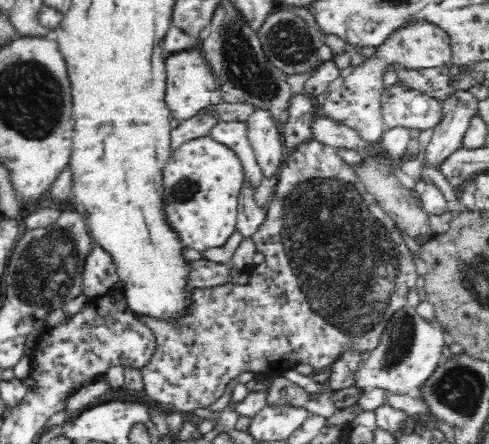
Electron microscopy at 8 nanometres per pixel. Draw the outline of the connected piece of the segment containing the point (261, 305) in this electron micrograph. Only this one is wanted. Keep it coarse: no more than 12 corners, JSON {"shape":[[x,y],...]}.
{"shape":[[333,146],[287,149],[248,284],[194,291],[145,393],[375,349],[420,283]]}

